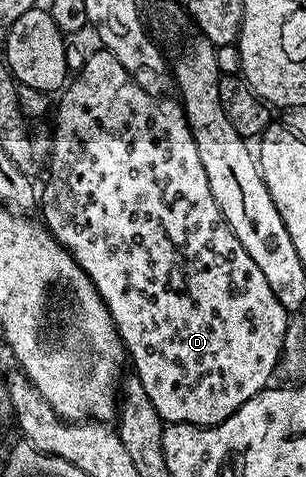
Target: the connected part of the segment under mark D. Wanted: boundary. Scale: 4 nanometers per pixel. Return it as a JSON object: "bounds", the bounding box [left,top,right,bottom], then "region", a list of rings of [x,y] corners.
{"bounds":[41,49,289,427],"region":[[[96,49],[92,55],[84,58],[81,70],[58,96],[55,136],[51,139],[51,164],[47,167],[47,184],[41,187],[41,219],[51,236],[75,258],[77,265],[81,265],[81,269],[93,281],[123,339],[130,366],[135,366],[132,367],[133,374],[139,378],[141,385],[145,385],[145,393],[149,393],[149,401],[153,401],[153,409],[157,409],[164,424],[192,423],[198,427],[216,427],[234,411],[241,409],[249,397],[272,382],[271,374],[277,371],[281,363],[289,312],[283,308],[281,301],[277,301],[277,297],[273,297],[273,289],[269,289],[269,281],[265,281],[261,269],[257,269],[257,261],[245,253],[245,245],[237,241],[233,229],[225,221],[213,197],[213,189],[209,189],[209,177],[205,177],[205,165],[201,165],[197,141],[193,141],[193,133],[182,106],[174,98],[158,103],[151,95],[154,94],[137,82],[125,65],[113,57],[113,53]]]}

